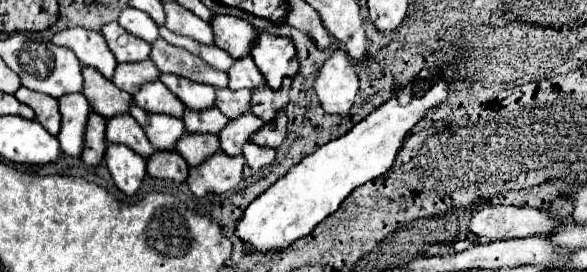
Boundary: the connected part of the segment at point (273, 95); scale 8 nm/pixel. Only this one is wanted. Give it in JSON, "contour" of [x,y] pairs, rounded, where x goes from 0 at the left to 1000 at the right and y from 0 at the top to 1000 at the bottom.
{"contour":[[[484,287],[480,316],[474,331],[463,331],[460,316],[446,316],[446,324],[433,324],[429,338],[429,412],[446,434],[450,449],[460,449],[470,419],[470,404],[480,404],[487,390],[487,360],[491,360],[491,331],[494,331],[494,301],[497,287]]]}

